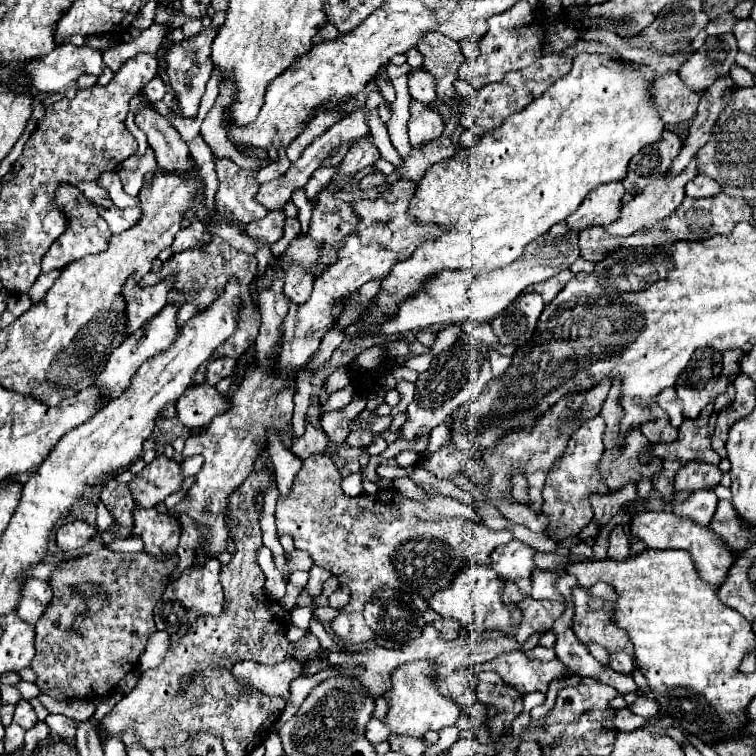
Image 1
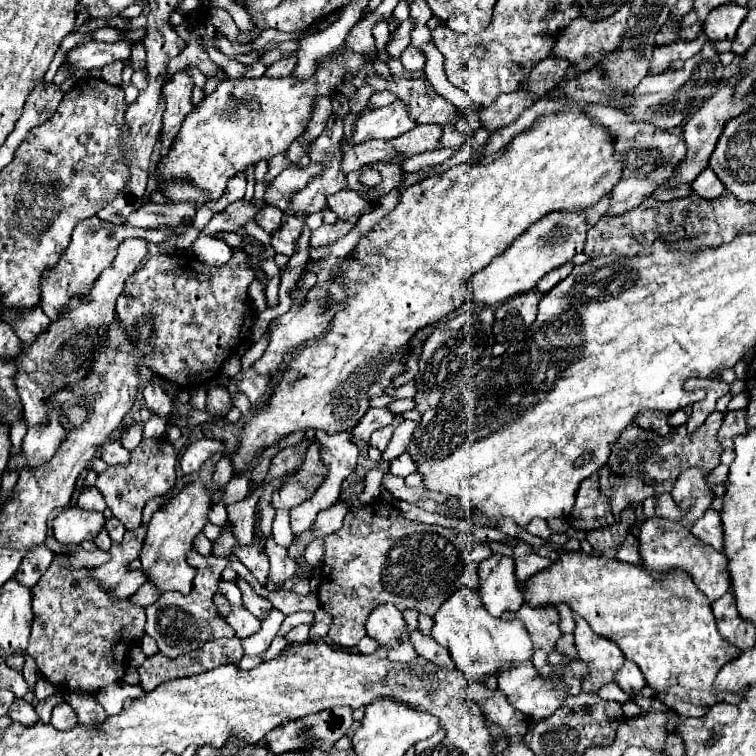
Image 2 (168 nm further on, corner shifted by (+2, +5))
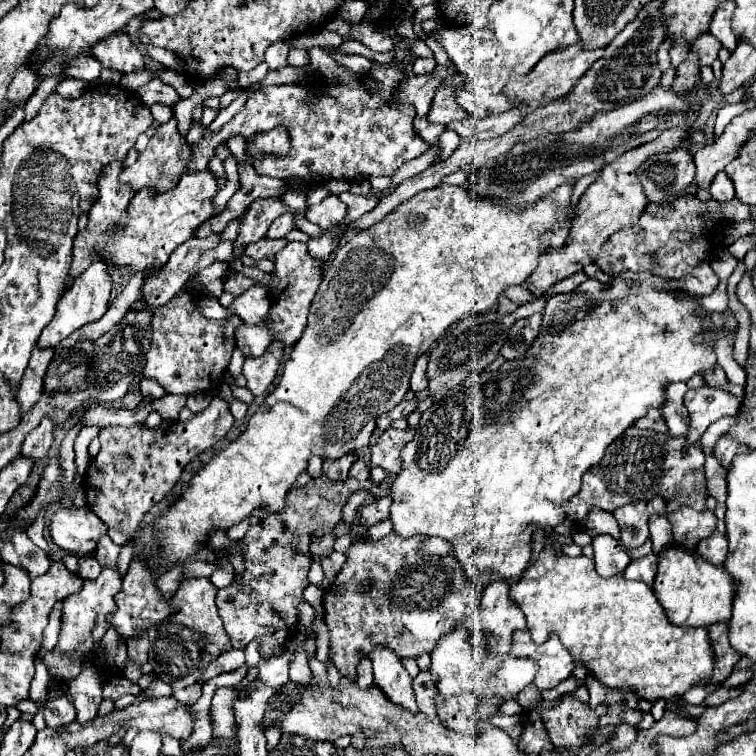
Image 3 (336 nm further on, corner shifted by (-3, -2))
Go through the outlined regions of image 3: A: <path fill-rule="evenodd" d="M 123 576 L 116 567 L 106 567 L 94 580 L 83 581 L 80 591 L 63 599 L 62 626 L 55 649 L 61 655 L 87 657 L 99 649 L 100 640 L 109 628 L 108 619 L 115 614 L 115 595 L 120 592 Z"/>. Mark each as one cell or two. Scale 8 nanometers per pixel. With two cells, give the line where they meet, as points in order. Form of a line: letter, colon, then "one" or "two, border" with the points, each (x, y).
A: one

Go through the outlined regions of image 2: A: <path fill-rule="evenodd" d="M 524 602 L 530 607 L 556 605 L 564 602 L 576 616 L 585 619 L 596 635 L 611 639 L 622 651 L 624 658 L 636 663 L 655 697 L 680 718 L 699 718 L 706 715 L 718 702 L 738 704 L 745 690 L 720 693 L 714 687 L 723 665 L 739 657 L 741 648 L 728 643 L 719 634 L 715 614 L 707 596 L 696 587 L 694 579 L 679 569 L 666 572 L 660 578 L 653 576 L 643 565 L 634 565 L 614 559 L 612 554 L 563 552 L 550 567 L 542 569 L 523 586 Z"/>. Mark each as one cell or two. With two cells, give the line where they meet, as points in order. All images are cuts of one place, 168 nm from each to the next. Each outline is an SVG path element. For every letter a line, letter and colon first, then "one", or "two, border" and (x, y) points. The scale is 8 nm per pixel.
A: one

